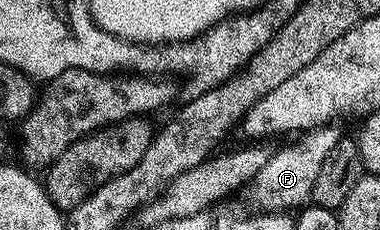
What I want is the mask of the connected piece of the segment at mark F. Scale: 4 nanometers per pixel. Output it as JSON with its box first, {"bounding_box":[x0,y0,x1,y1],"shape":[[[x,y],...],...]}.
{"bounding_box":[248,125,344,213],"shape":[[[327,125],[313,127],[310,131],[301,132],[297,137],[286,141],[291,143],[284,144],[279,151],[275,150],[268,165],[264,165],[264,169],[260,169],[248,184],[249,190],[254,190],[254,203],[258,206],[255,208],[266,213],[282,213],[289,210],[288,207],[298,209],[309,204],[316,176],[323,162],[327,160],[328,153],[342,138],[344,131],[341,131],[338,125]]]}

